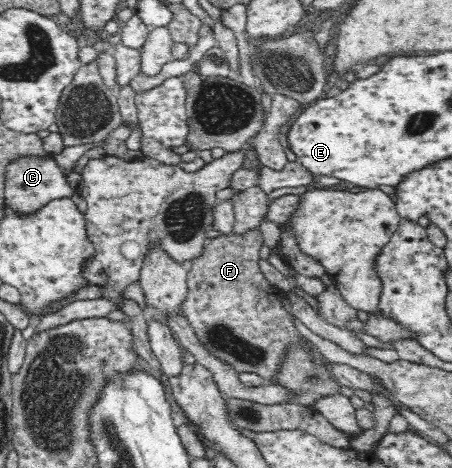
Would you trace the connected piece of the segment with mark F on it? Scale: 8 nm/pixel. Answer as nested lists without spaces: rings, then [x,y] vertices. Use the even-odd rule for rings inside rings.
[[[251,228],[249,232],[243,232],[243,234],[231,233],[213,238],[209,244],[205,244],[199,256],[189,261],[186,280],[187,296],[183,299],[179,310],[187,317],[188,323],[195,331],[203,348],[217,360],[231,366],[235,373],[257,374],[267,383],[273,383],[273,380],[277,379],[280,374],[281,364],[285,362],[289,348],[306,346],[310,360],[316,366],[323,366],[323,369],[327,369],[338,386],[347,386],[347,388],[361,389],[367,392],[379,387],[378,384],[374,384],[370,380],[369,374],[362,370],[329,361],[319,351],[319,348],[315,347],[315,343],[299,333],[295,327],[296,316],[292,314],[292,311],[287,311],[287,304],[283,303],[285,292],[269,283],[261,271],[259,250],[263,245],[264,237],[260,228]]]

